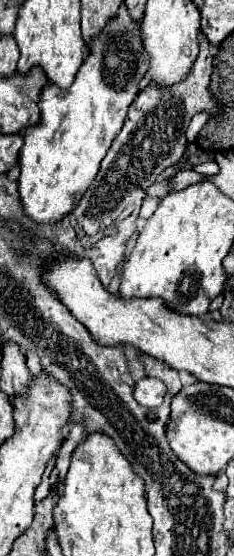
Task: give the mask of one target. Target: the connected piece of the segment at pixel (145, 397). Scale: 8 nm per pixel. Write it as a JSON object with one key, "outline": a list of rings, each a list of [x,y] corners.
{"outline":[[[144,377],[134,387],[134,399],[148,409],[160,407],[164,401],[164,393],[166,393],[166,385],[154,377]]]}

